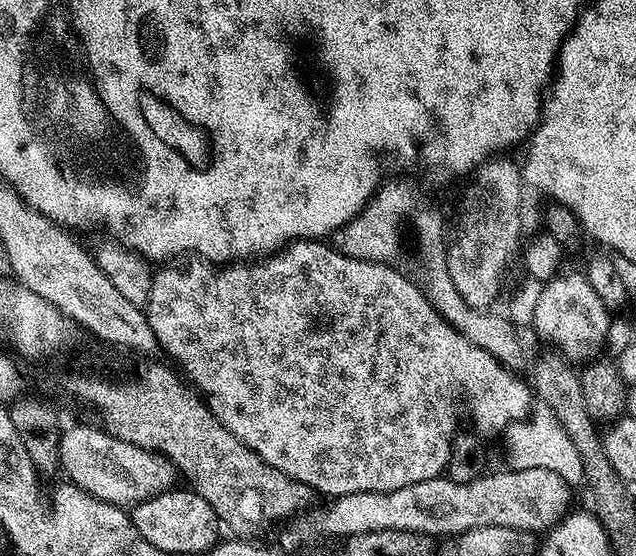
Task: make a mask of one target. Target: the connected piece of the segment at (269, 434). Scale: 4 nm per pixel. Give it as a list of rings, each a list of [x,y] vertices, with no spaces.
[[[295,239],[293,243],[287,243],[281,251],[273,252],[265,257],[255,258],[253,261],[231,261],[225,265],[219,265],[209,261],[203,261],[197,257],[191,258],[183,267],[166,267],[170,265],[162,265],[162,267],[153,272],[153,283],[151,285],[150,299],[147,300],[144,306],[148,321],[152,325],[152,333],[156,333],[156,341],[159,348],[163,352],[167,351],[180,368],[181,374],[192,384],[194,390],[202,397],[210,412],[215,415],[223,425],[228,429],[228,433],[232,433],[236,437],[240,437],[240,441],[244,441],[244,445],[248,445],[248,449],[252,449],[252,453],[256,453],[262,458],[265,463],[272,465],[276,469],[280,469],[280,473],[284,473],[288,477],[292,477],[296,481],[306,483],[319,496],[337,497],[340,495],[347,495],[348,493],[360,493],[361,491],[371,491],[372,493],[384,493],[385,491],[395,491],[396,489],[404,489],[404,485],[416,485],[416,481],[428,481],[429,479],[437,479],[445,472],[448,465],[448,457],[452,449],[452,441],[454,436],[460,430],[458,424],[458,407],[462,407],[466,402],[470,402],[470,423],[469,426],[473,428],[479,436],[487,437],[486,435],[494,435],[505,432],[506,428],[513,425],[513,423],[521,423],[523,419],[529,416],[532,410],[532,387],[524,378],[518,376],[517,370],[506,367],[496,357],[492,357],[492,353],[488,353],[484,349],[480,349],[476,345],[472,345],[472,341],[468,341],[460,334],[447,319],[439,315],[435,307],[430,303],[429,294],[425,290],[422,291],[410,279],[405,279],[400,272],[397,271],[397,266],[388,263],[373,263],[372,261],[360,261],[356,257],[348,257],[344,253],[340,253],[329,242],[315,241],[313,239]]]

